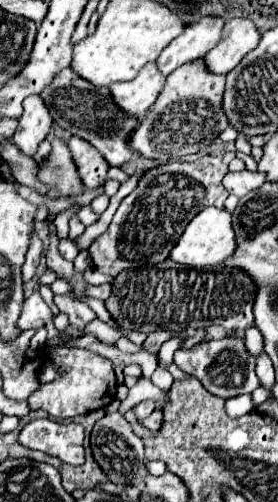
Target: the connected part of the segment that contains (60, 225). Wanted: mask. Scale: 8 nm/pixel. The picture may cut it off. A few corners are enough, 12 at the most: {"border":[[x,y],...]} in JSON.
{"border":[[77,210],[57,214],[55,226],[61,240],[69,238],[69,218]]}

